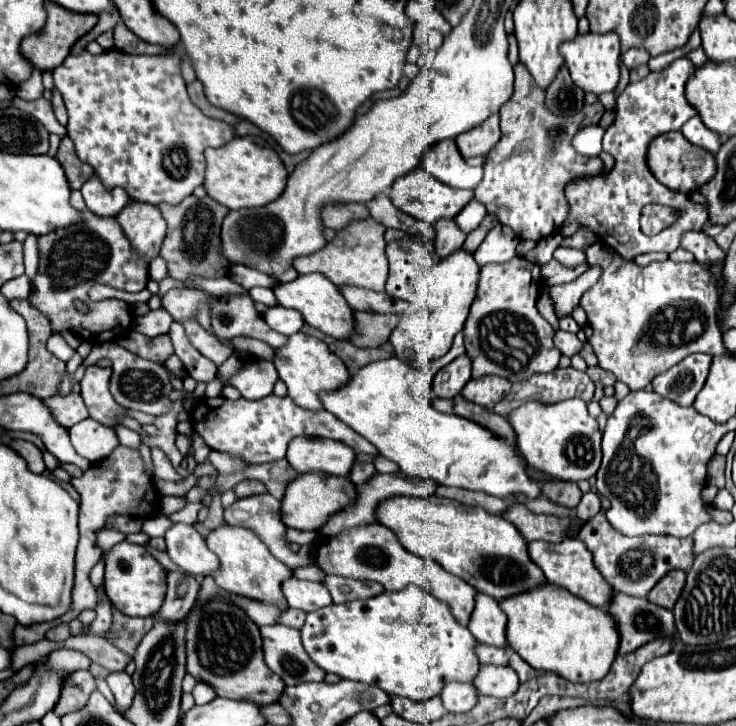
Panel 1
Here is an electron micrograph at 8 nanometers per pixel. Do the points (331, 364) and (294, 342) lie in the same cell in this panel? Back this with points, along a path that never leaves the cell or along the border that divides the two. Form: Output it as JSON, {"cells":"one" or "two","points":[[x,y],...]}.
{"cells":"one","points":[[303,346]]}

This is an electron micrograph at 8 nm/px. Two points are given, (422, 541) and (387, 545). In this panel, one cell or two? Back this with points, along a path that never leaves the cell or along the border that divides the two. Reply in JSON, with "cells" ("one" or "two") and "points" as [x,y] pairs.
{"cells":"two","points":[[376,522],[388,527],[395,533],[401,545],[407,551],[415,553],[419,557],[436,561],[449,573],[460,577],[478,592]]}

